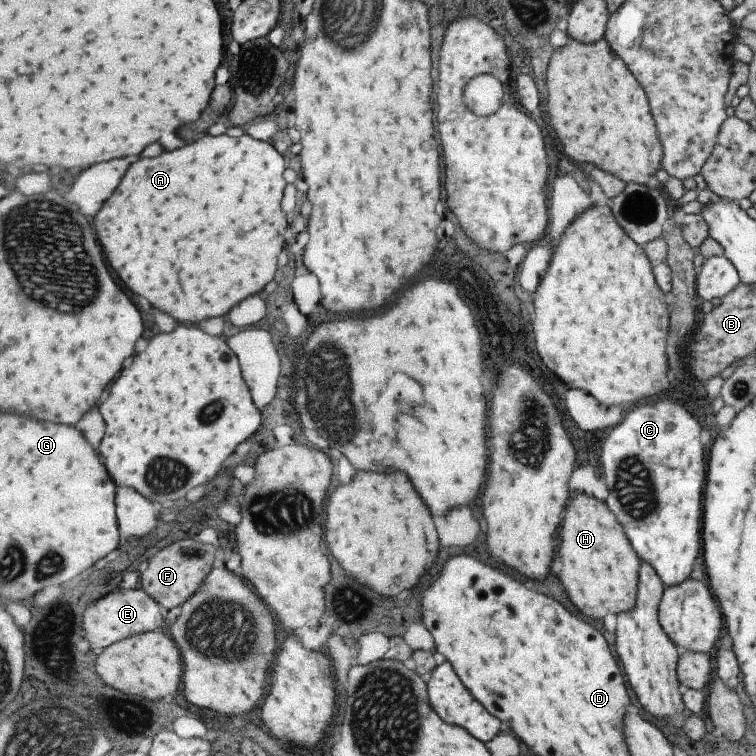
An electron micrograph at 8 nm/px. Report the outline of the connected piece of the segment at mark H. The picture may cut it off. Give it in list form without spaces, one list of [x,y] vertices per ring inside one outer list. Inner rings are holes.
[[[579,494],[575,496],[569,506],[567,506],[567,514],[563,514],[563,530],[558,540],[561,540],[561,548],[559,548],[559,558],[563,562],[563,570],[560,572],[560,581],[566,590],[568,598],[573,602],[579,612],[583,613],[593,620],[602,620],[609,613],[616,616],[623,612],[631,612],[638,602],[639,587],[639,559],[638,551],[635,550],[630,542],[626,530],[619,524],[619,520],[615,518],[615,514],[599,500]]]

